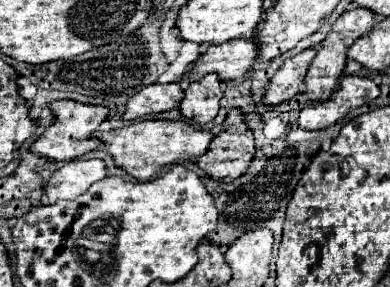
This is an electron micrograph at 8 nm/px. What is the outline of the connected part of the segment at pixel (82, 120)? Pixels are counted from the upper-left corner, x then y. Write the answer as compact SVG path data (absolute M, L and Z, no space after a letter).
M62 99L62 101L56 101L54 105L50 105L50 109L56 115L54 125L44 135L40 135L36 139L36 143L30 147L40 157L48 157L54 161L68 161L68 159L78 159L78 157L82 157L82 155L86 155L86 153L90 153L102 145L102 141L94 139L92 133L98 129L98 125L102 121L108 119L108 115L110 115L108 107L78 103L72 99Z

